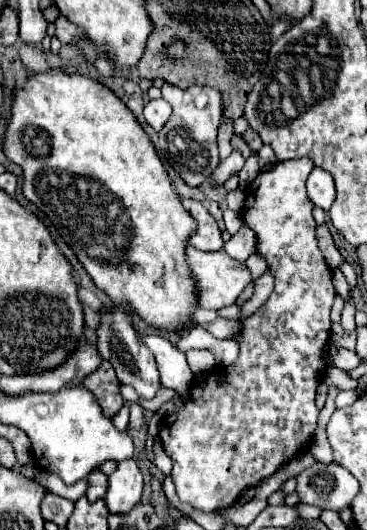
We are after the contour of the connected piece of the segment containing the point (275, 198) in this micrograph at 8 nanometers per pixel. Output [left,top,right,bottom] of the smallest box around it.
[160,158,334,512]

